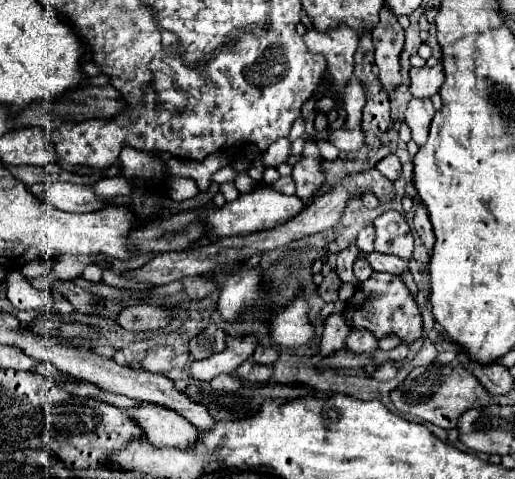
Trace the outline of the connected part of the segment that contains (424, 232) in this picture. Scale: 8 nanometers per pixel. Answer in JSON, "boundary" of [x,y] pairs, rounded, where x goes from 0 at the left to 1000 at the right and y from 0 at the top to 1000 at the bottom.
{"boundary":[[[808,432],[808,449],[804,449],[804,478],[812,482],[812,495],[819,499],[819,511],[827,516],[827,524],[839,524],[843,516],[843,486],[839,486],[839,466],[831,457],[831,441],[827,432]]]}

